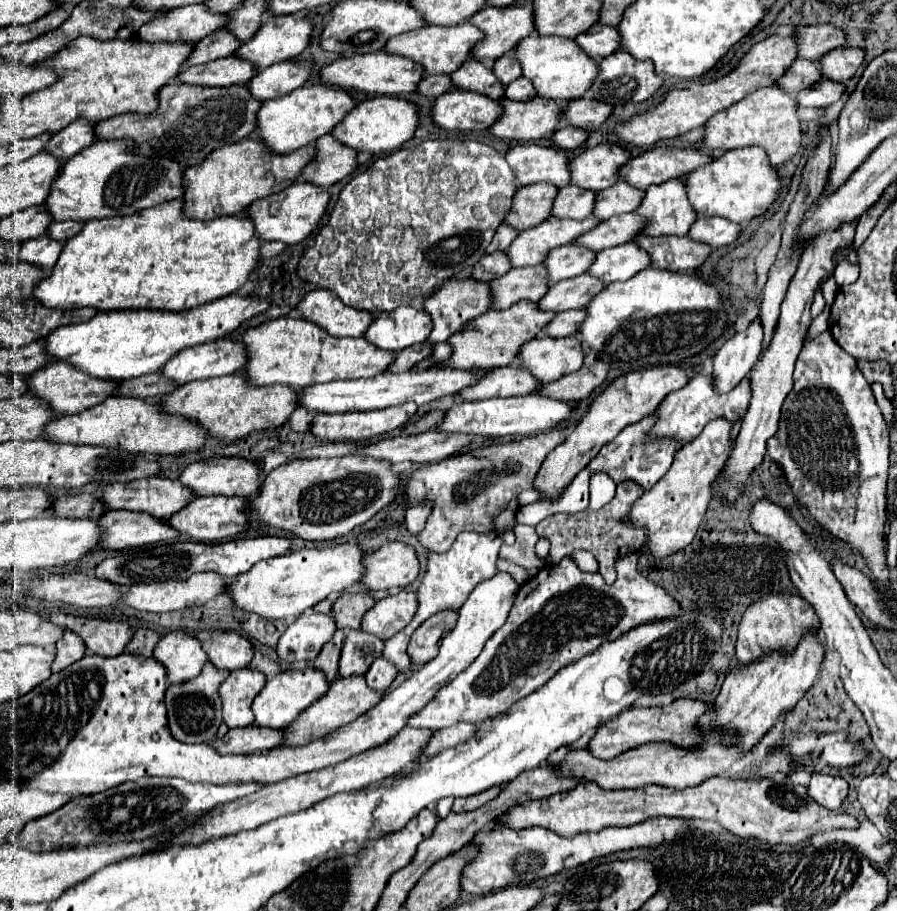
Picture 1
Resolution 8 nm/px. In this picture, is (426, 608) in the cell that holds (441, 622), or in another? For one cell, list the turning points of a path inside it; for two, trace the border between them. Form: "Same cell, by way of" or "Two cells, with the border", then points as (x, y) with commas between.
Two cells, with the border (411, 664), (407, 648), (412, 633), (424, 621), (427, 621), (432, 615), (436, 615), (436, 613), (441, 613), (445, 610), (457, 612)

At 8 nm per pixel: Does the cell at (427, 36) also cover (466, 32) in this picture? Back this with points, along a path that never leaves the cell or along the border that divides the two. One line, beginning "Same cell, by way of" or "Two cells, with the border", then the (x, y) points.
Same cell, by way of (446, 33)

